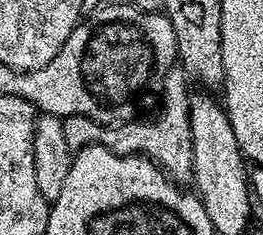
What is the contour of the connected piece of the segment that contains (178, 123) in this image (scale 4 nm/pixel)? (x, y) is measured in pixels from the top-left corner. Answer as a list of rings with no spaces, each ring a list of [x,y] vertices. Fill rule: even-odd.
[[[177,65],[168,70],[162,88],[164,108],[153,123],[132,123],[125,121],[119,125],[105,125],[98,121],[90,121],[90,117],[81,115],[63,116],[66,129],[66,145],[73,149],[82,147],[105,147],[119,155],[142,155],[157,163],[164,174],[177,184],[184,185],[192,179],[194,169],[194,149],[190,137],[190,80],[183,67]],[[187,181],[187,182],[186,182]]]

